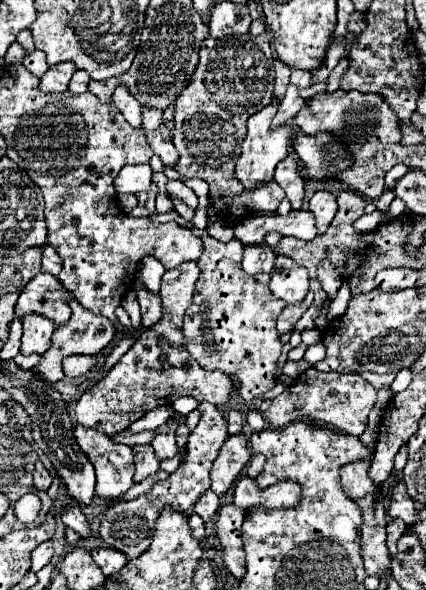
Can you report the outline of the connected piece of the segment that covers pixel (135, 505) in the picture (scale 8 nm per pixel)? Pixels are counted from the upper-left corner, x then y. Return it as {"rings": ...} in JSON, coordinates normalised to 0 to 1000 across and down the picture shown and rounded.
{"rings":[[[474,683],[465,693],[474,697],[474,710],[469,710],[465,724],[441,741],[437,775],[423,785],[423,792],[390,815],[362,819],[329,842],[319,842],[310,849],[277,849],[277,853],[258,856],[254,866],[239,876],[239,886],[235,886],[235,897],[230,897],[235,914],[254,927],[291,937],[300,944],[300,951],[319,947],[324,941],[333,941],[333,934],[343,934],[352,927],[366,880],[371,880],[371,873],[385,859],[404,859],[408,866],[427,869],[432,876],[446,876],[455,869],[460,849],[493,829],[493,808],[488,805],[493,805],[502,778],[512,775],[516,758],[535,744],[535,724],[531,724],[526,703],[512,697],[507,686]]]}

